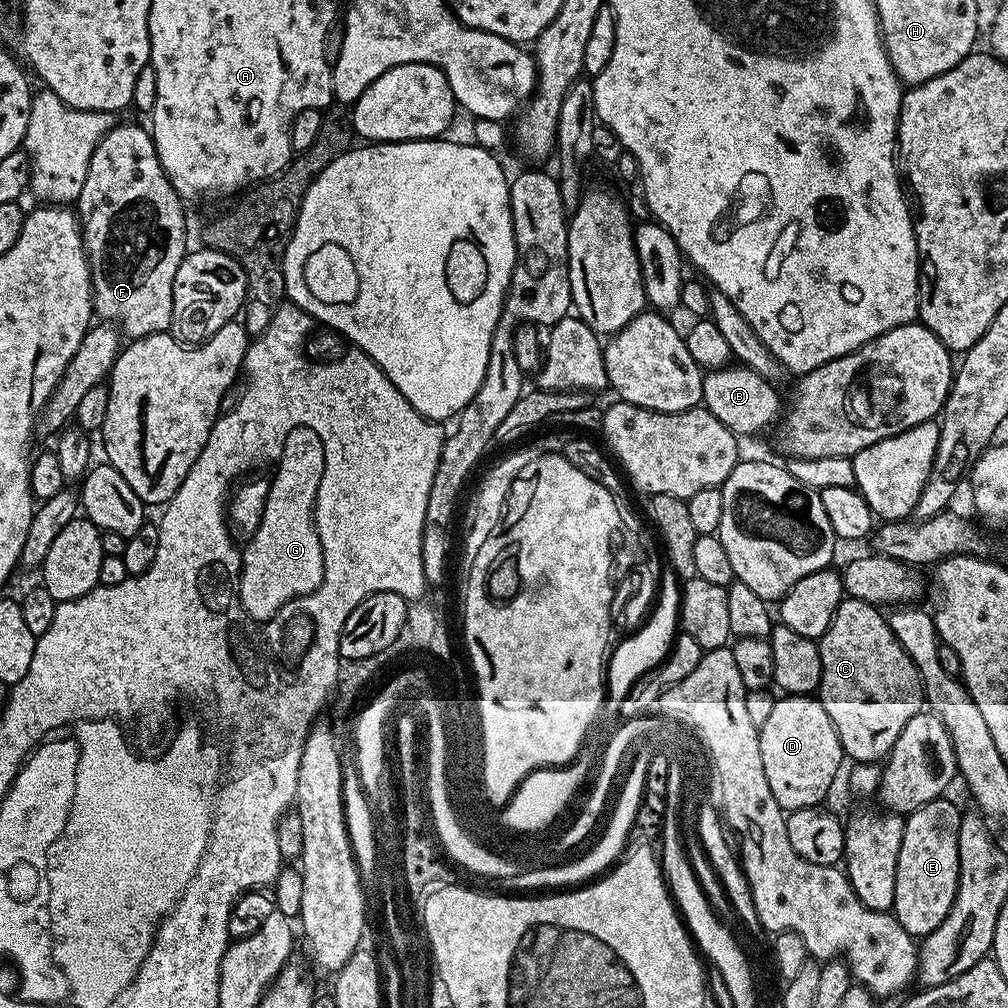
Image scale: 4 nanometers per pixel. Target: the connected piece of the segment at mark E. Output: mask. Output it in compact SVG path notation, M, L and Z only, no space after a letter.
M948 798L931 800L926 802L926 806L907 813L902 830L902 850L898 850L898 874L894 878L892 912L913 938L929 936L940 925L942 918L950 914L958 886L958 830L961 815L961 809L956 809Z

